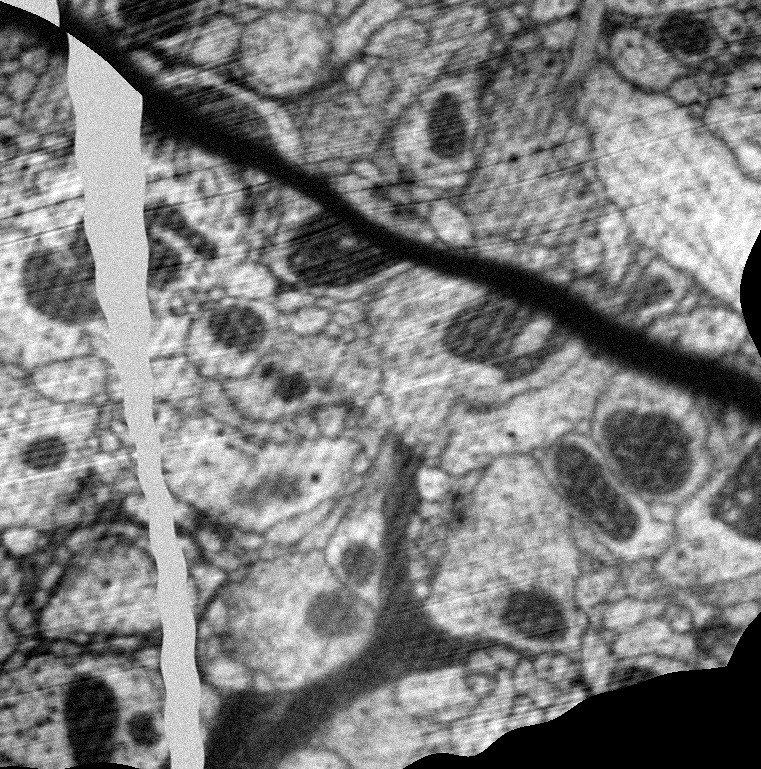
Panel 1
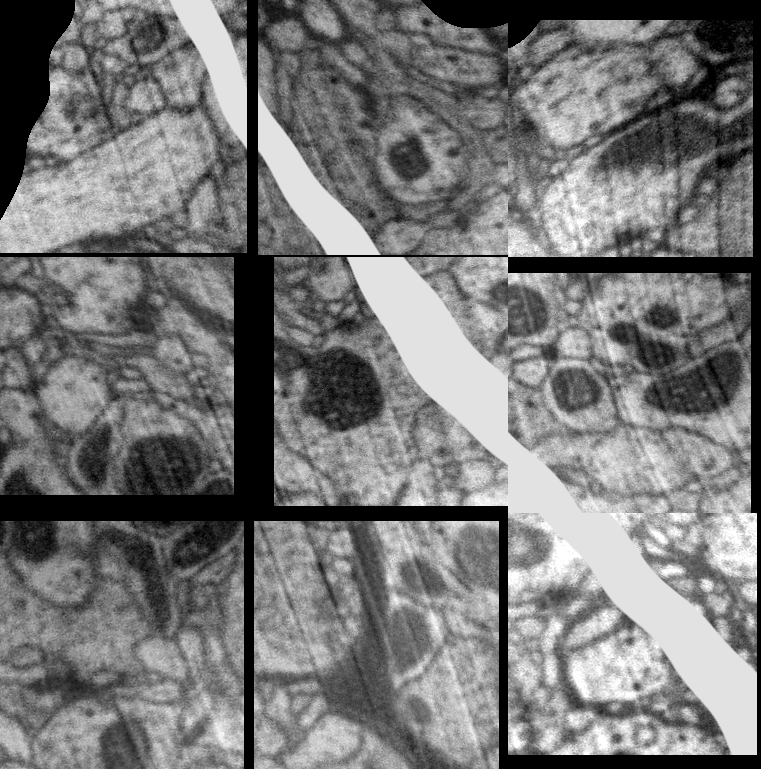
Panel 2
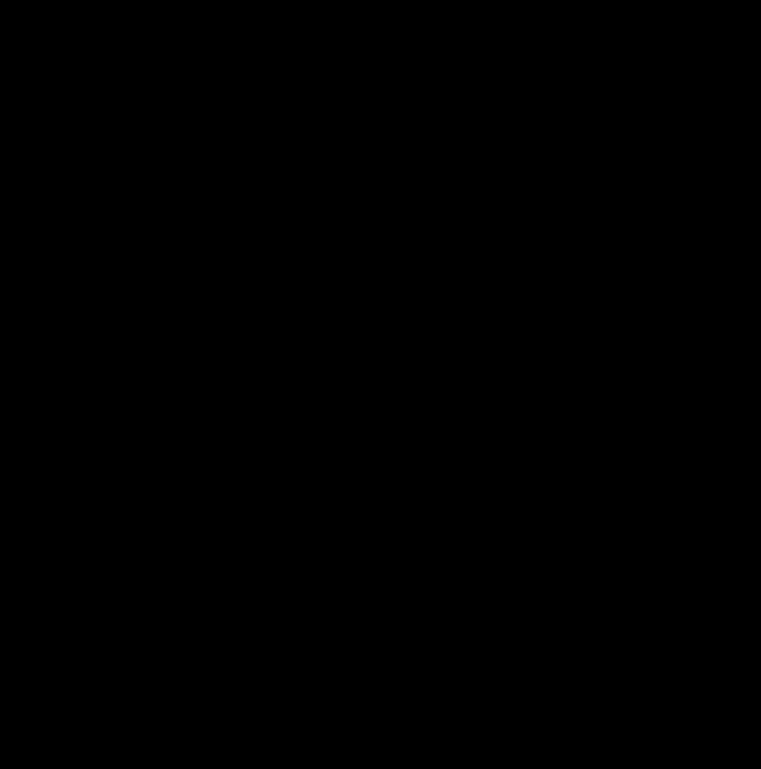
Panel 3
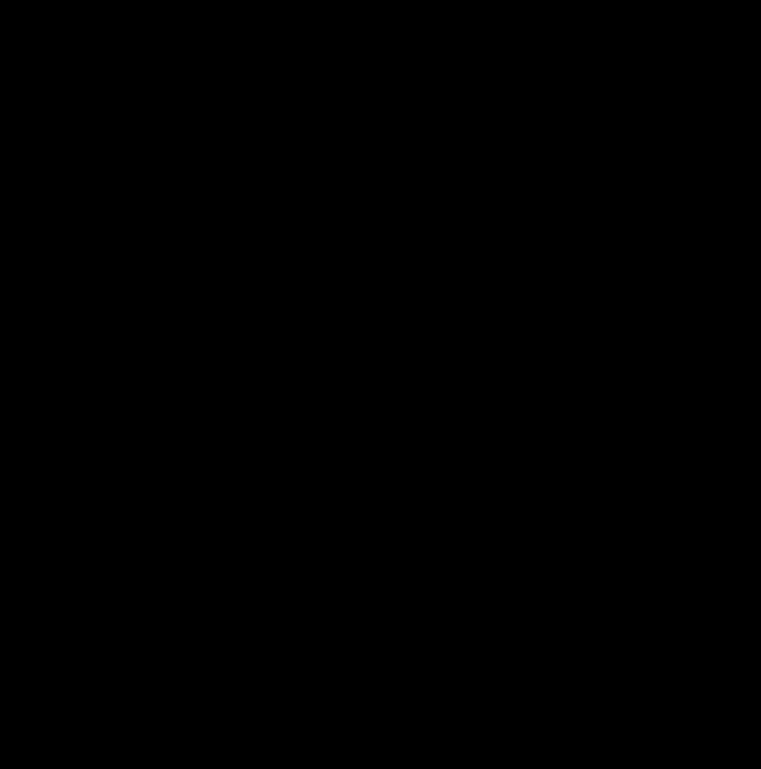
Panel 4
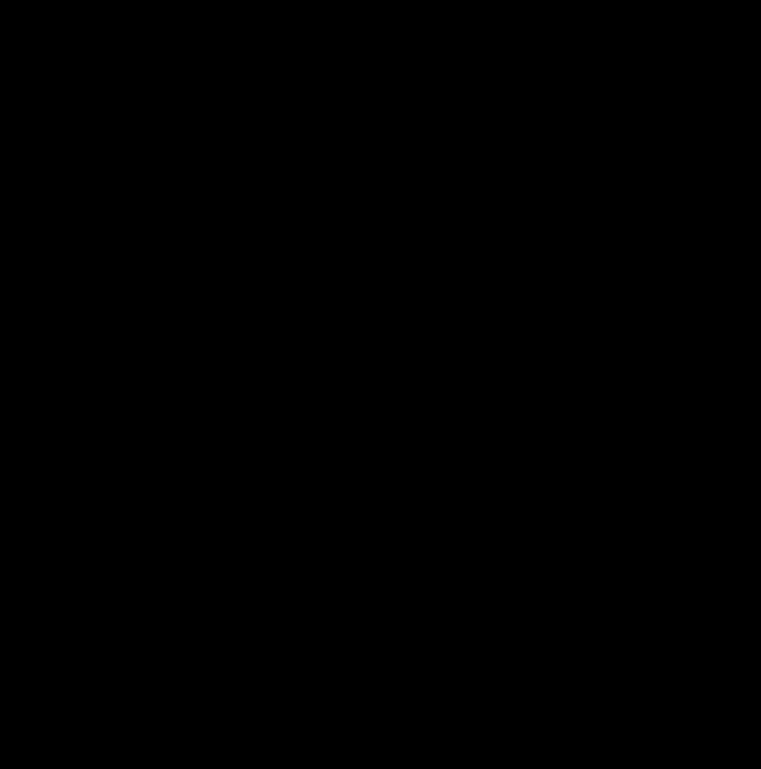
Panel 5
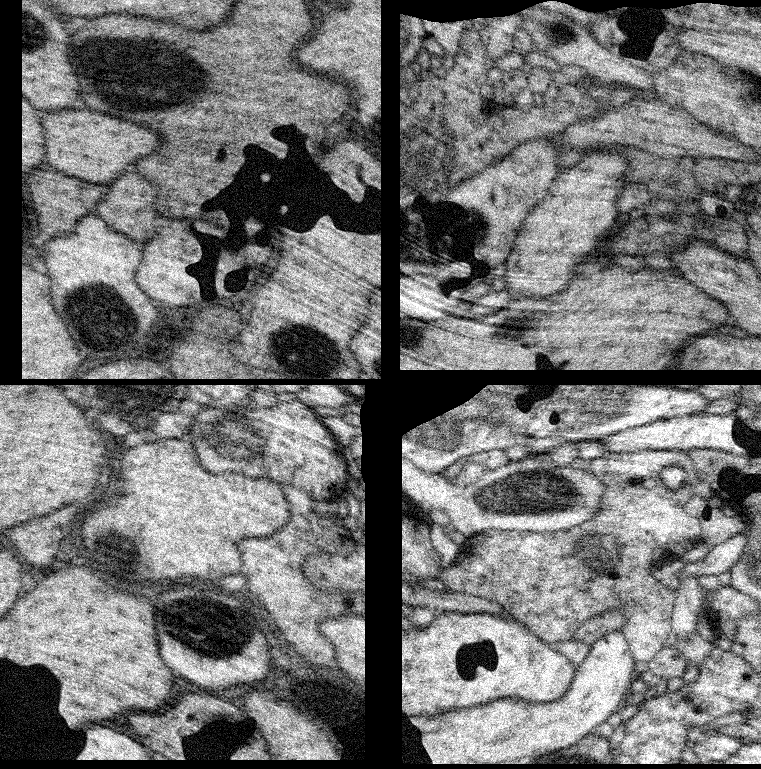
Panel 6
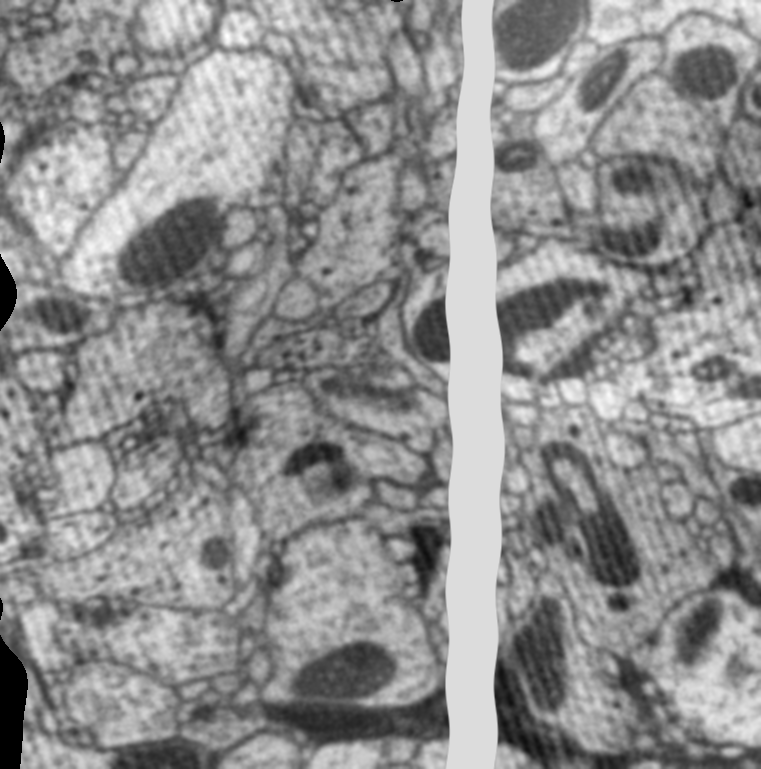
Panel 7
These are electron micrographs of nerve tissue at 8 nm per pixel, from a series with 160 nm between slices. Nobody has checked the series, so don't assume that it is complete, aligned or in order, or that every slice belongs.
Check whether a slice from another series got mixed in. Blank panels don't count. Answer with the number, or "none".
6

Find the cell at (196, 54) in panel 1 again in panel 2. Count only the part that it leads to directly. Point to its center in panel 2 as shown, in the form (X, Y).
(678, 67)

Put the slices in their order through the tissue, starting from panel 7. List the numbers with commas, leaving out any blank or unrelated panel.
7, 1, 2

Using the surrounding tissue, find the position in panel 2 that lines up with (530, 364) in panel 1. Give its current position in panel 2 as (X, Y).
(310, 431)

